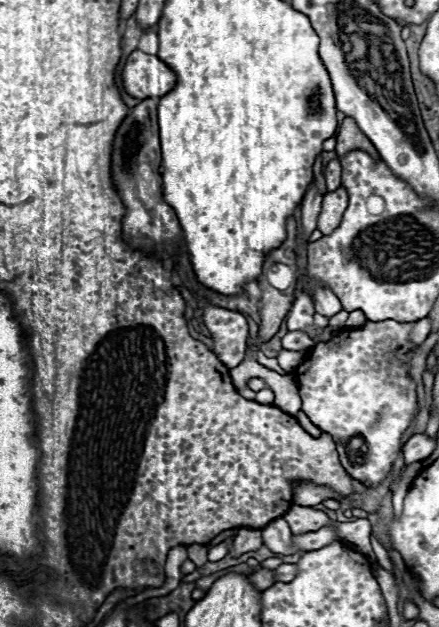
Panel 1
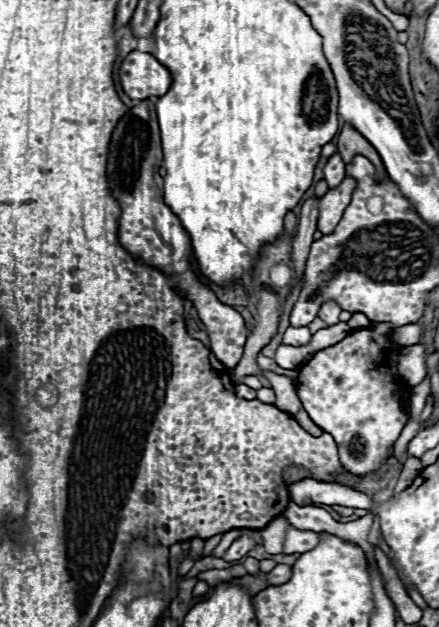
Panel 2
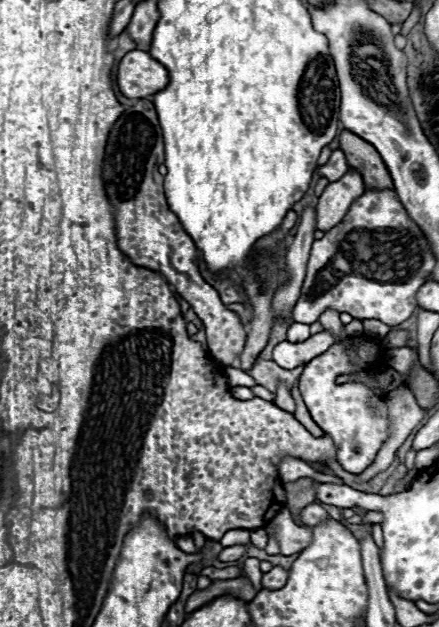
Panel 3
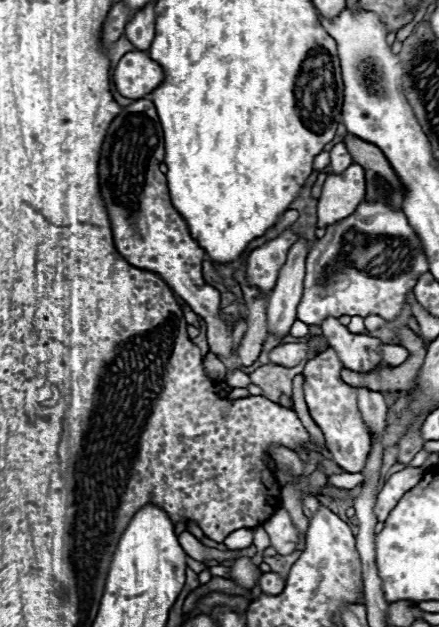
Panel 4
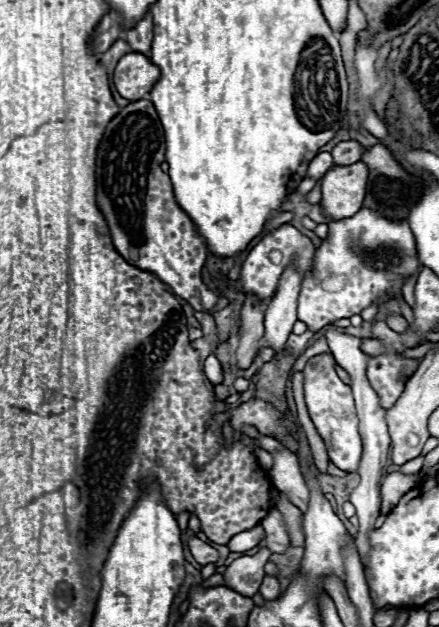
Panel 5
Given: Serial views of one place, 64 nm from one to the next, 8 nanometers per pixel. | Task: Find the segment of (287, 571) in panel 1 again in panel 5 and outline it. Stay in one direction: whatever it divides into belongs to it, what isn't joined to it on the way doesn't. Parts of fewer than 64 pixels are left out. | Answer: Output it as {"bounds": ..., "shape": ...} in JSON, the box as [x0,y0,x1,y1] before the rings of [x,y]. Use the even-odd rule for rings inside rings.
{"bounds":[260,576,280,600],"shape":[[[266,576],[264,582],[262,582],[262,586],[260,586],[260,594],[262,594],[264,600],[276,600],[280,596],[280,584],[278,584],[278,580]]]}

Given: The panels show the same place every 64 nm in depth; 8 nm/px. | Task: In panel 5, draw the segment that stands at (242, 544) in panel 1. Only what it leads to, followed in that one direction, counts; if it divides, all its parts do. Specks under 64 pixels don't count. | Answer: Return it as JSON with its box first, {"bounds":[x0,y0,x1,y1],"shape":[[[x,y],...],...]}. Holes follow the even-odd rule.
{"bounds":[181,533,219,566],"shape":[[[184,533],[181,535],[184,545],[188,546],[196,562],[202,566],[209,563],[215,563],[219,560],[219,553],[213,547],[200,540],[198,537],[187,537]]]}

